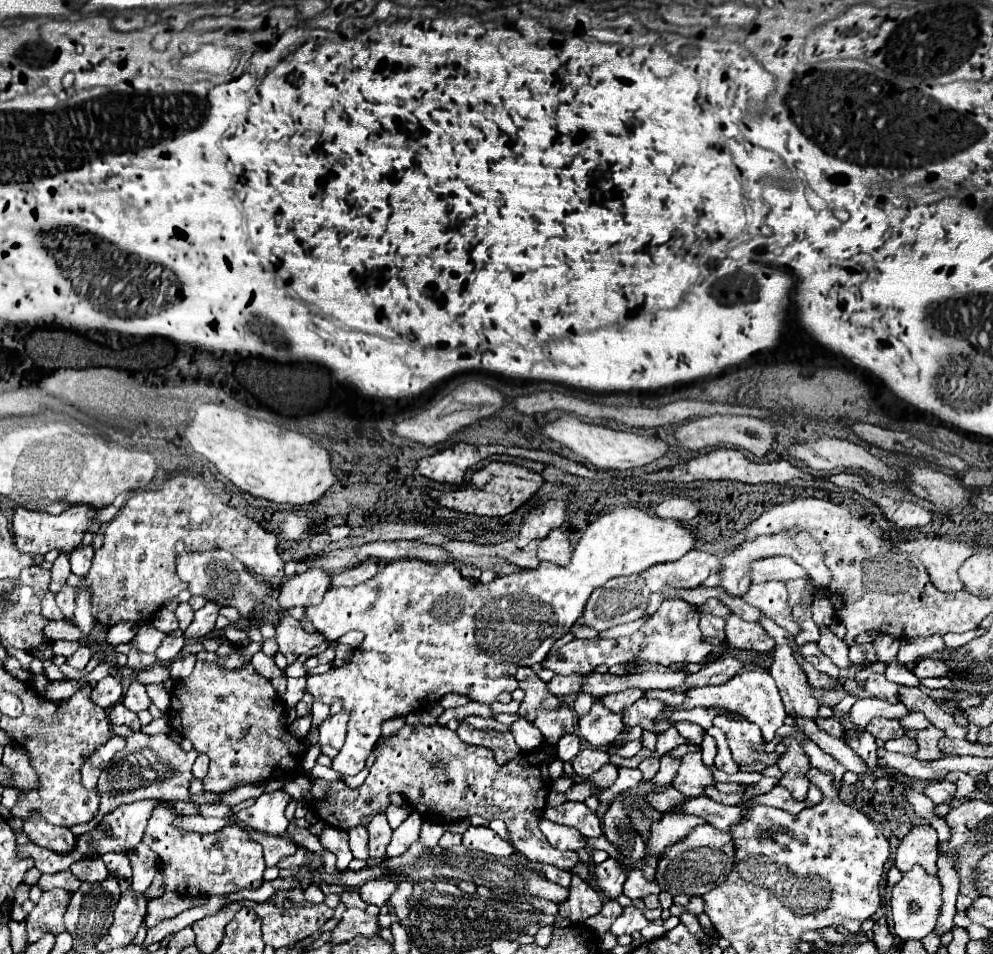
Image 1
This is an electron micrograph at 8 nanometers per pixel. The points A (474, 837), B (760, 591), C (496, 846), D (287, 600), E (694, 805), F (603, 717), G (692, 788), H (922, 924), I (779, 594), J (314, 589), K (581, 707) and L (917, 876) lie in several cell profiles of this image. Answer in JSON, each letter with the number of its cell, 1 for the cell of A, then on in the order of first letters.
{"A":1,"B":2,"C":1,"D":3,"E":4,"F":5,"G":6,"H":7,"I":2,"J":3,"K":8,"L":7}

